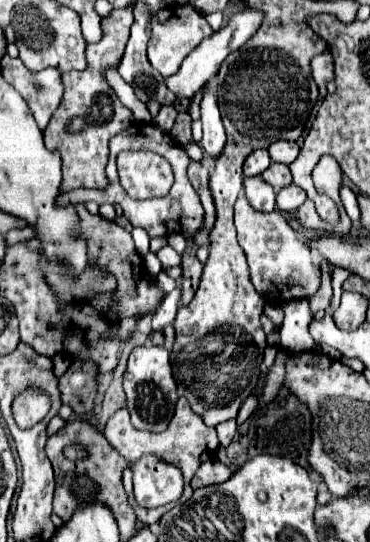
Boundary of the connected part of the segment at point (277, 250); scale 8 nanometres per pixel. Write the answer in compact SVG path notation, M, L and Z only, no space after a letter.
M240 196L234 206L234 224L238 230L238 242L248 258L250 282L262 298L268 298L270 304L284 304L310 298L318 290L318 266L312 262L310 248L298 240L280 212L262 214L250 206L246 196Z

